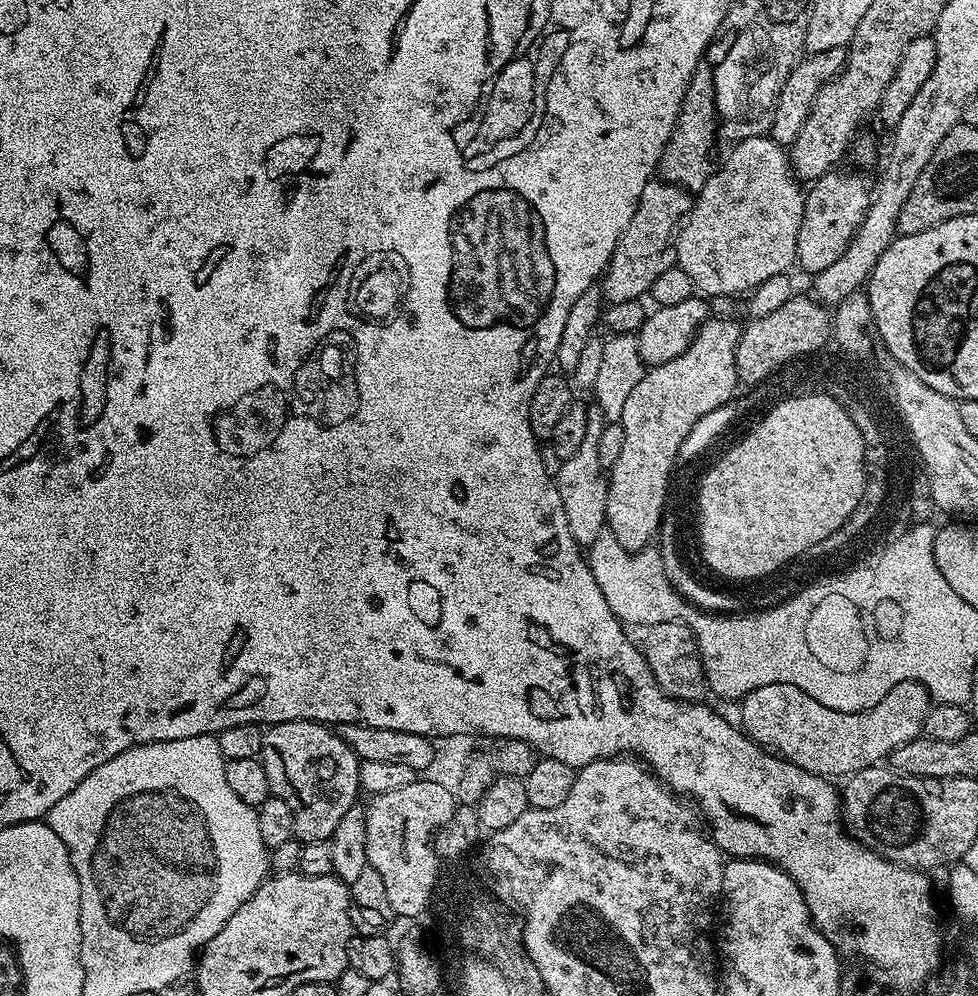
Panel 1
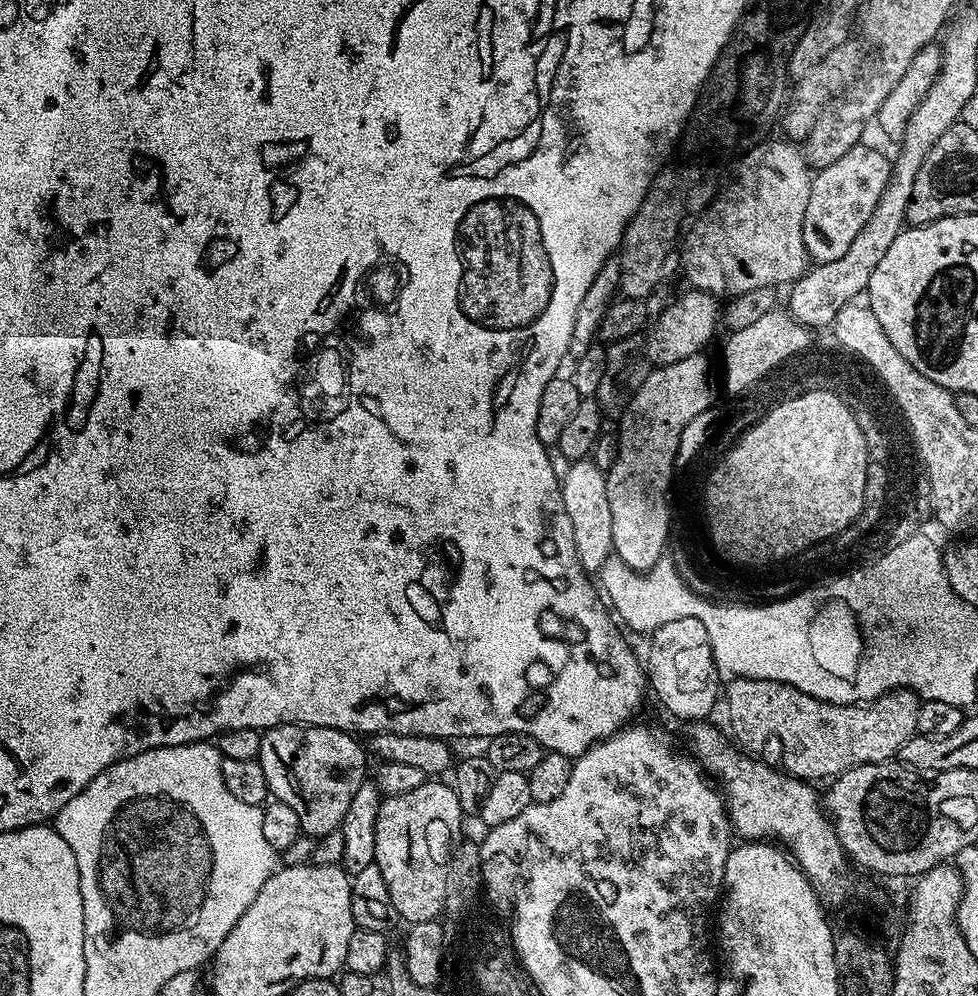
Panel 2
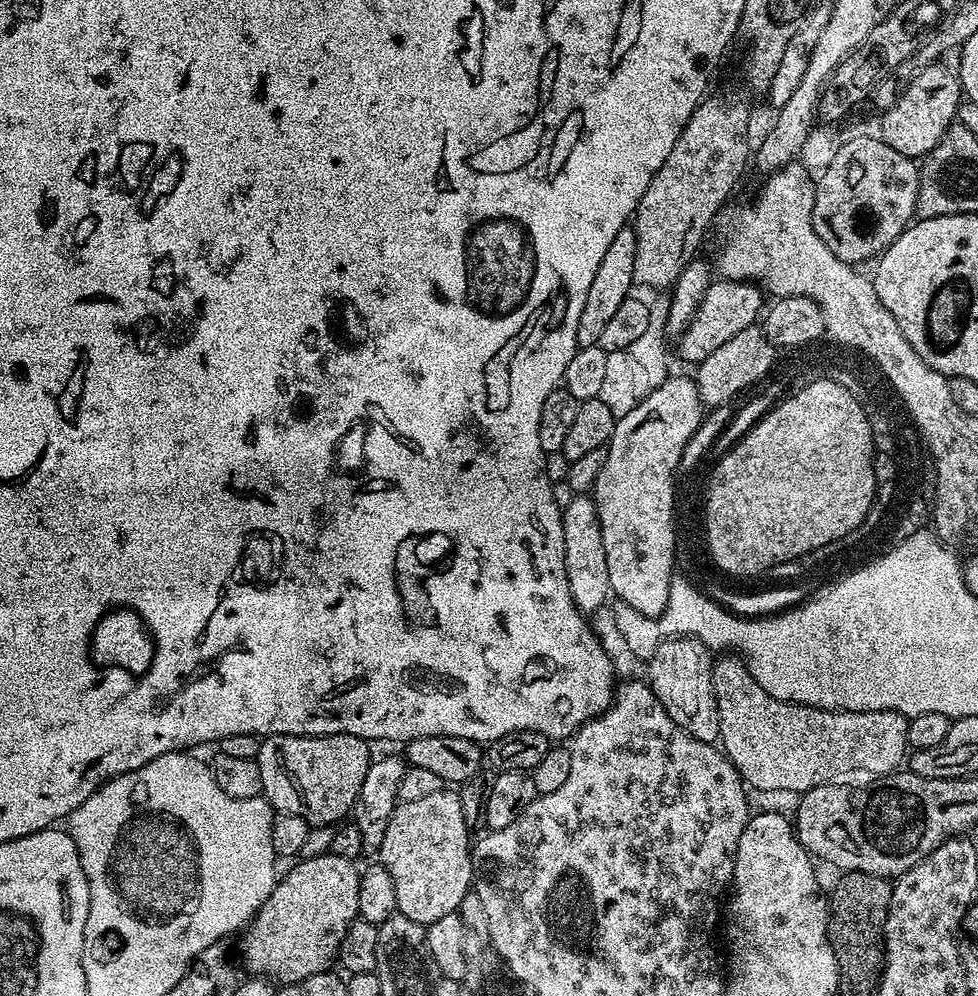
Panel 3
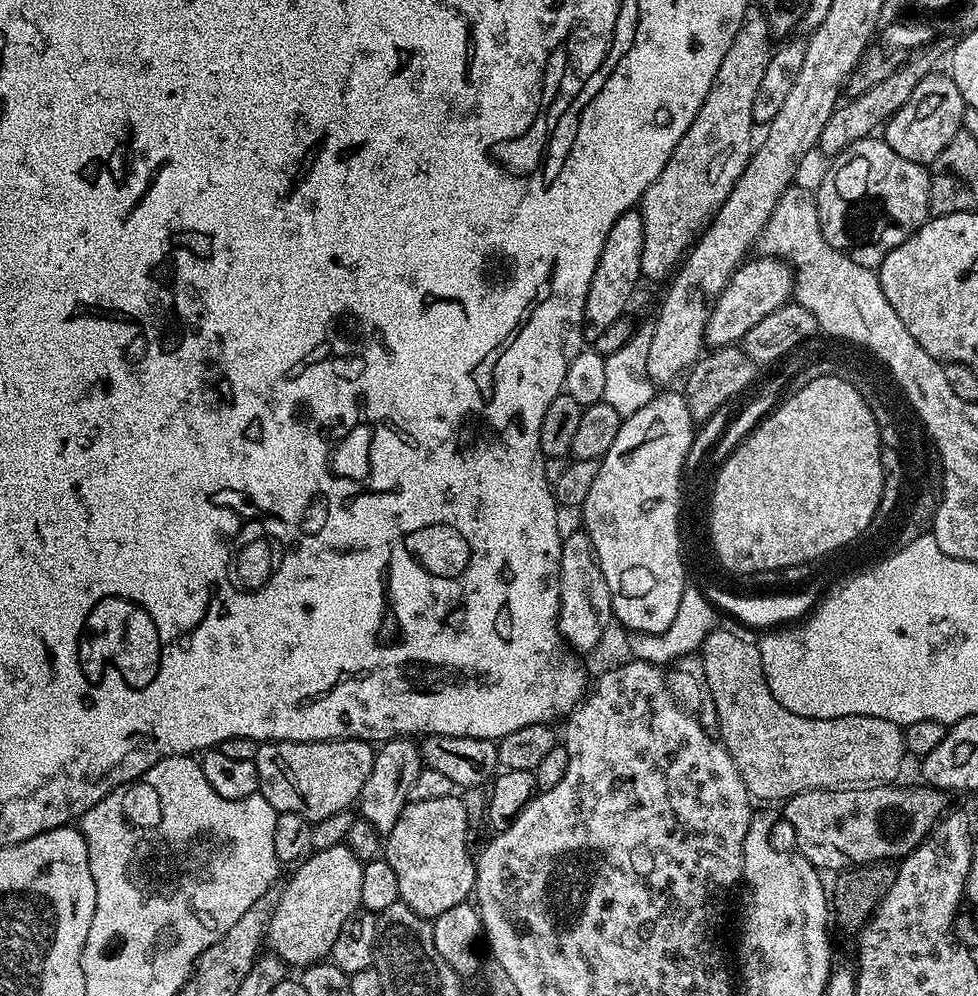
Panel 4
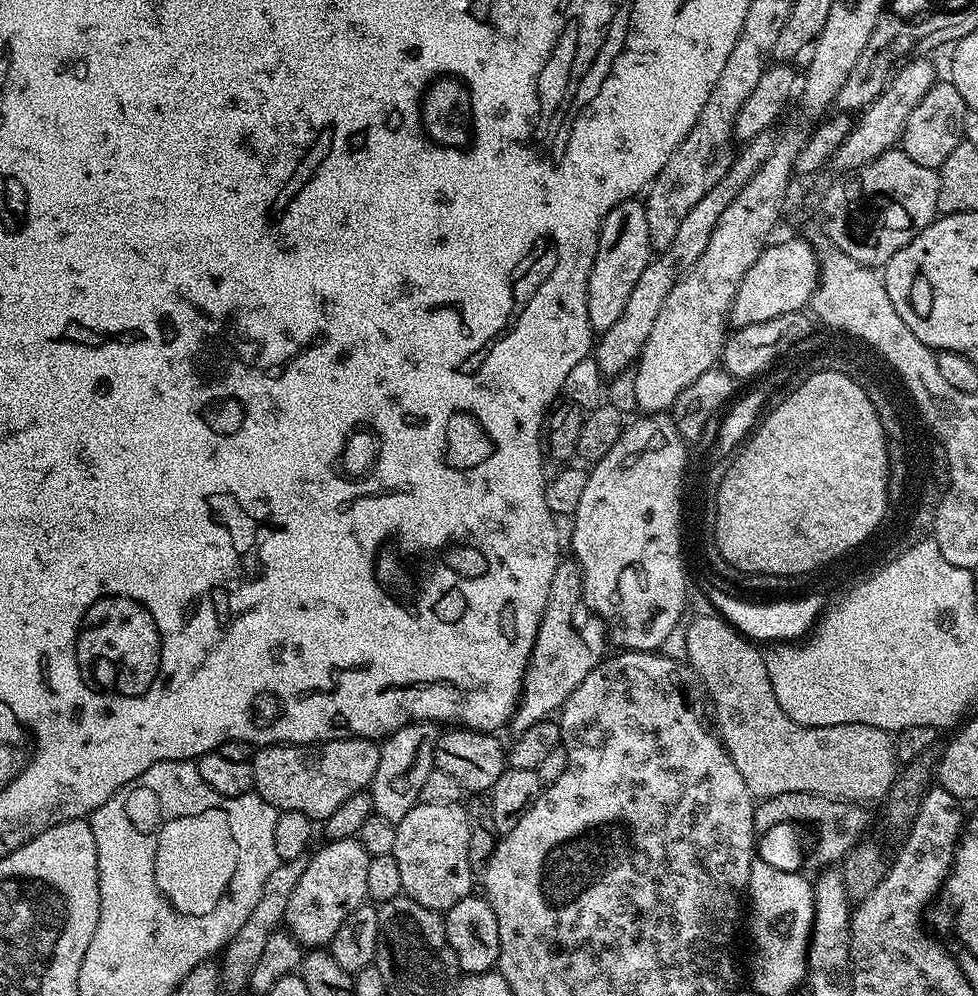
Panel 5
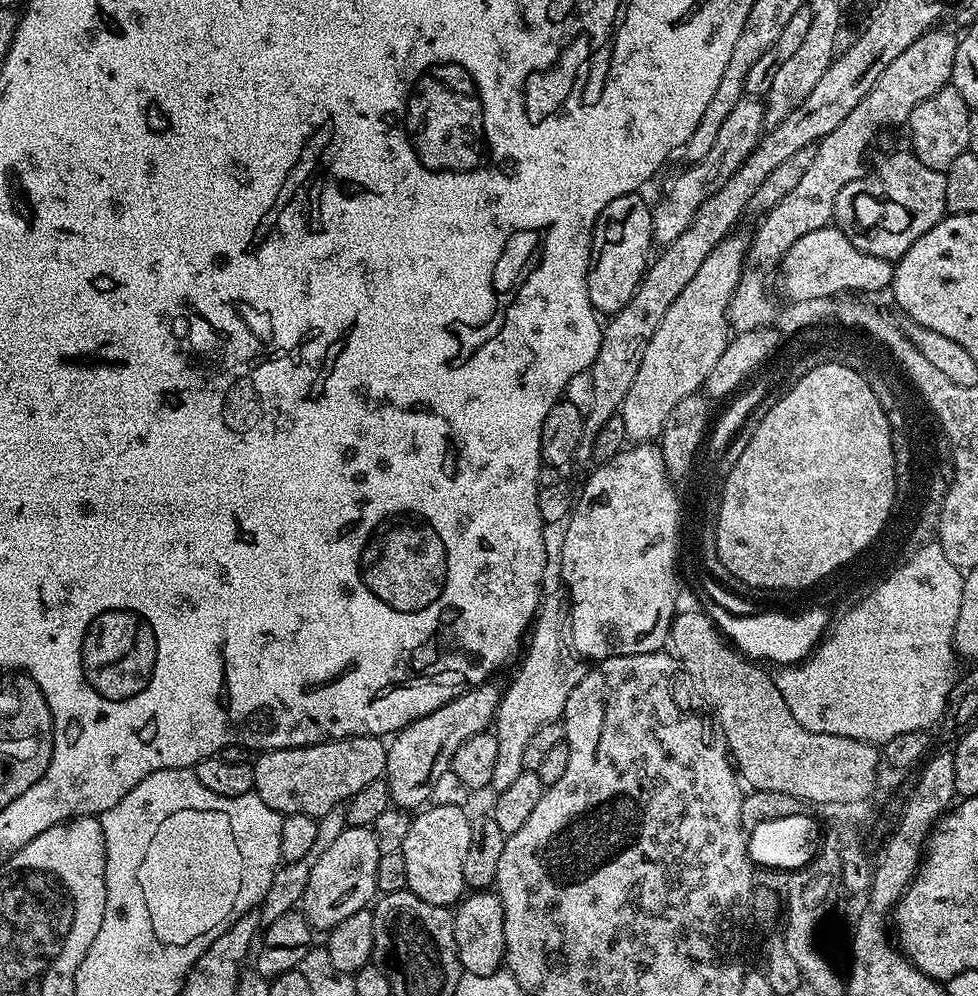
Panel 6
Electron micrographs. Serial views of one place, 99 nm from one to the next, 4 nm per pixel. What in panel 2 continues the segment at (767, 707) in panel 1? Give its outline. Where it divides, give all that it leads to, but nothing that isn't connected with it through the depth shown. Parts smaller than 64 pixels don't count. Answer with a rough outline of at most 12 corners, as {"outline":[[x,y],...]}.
{"outline":[[769,680],[728,687],[745,753],[780,743],[783,771],[817,782],[891,761],[921,701],[885,692],[827,704]]}

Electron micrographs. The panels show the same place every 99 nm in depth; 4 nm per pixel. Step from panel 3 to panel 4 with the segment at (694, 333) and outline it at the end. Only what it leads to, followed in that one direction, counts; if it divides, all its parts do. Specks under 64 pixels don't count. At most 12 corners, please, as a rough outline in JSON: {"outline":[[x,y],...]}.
{"outline":[[774,256],[737,268],[712,306],[713,349],[743,341],[789,303],[794,273]]}

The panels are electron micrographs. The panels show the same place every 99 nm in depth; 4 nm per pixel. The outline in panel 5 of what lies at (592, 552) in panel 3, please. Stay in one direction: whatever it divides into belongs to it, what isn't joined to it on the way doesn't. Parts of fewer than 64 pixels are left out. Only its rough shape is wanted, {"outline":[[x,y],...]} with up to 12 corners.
{"outline":[[561,559],[513,733],[559,713],[605,659],[605,621]]}

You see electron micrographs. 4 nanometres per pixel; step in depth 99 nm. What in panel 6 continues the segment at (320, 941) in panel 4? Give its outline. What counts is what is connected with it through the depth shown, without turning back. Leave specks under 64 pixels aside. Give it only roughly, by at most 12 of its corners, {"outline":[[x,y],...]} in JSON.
{"outline":[[346,826],[310,870],[302,901],[330,930],[377,895],[371,828]]}

